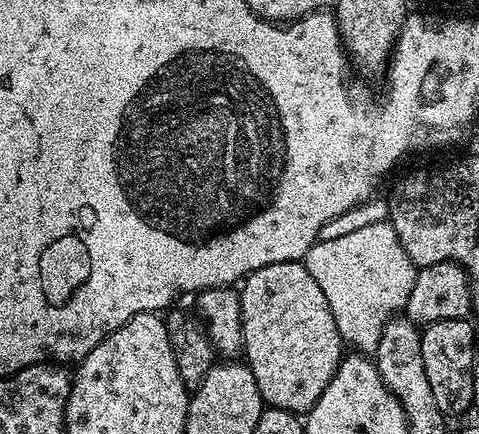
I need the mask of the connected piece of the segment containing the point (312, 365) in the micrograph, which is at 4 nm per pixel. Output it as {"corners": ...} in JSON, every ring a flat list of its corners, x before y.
{"corners":[[281,261,247,273,238,298,242,312,244,361,250,366,256,387,260,387,263,402,289,413,309,413,320,395,324,395,324,387,332,383,332,375,336,375,344,356,344,342,340,331,336,331,336,319,332,319,332,307,328,307,324,291,320,291,316,279,308,275,302,261]]}

